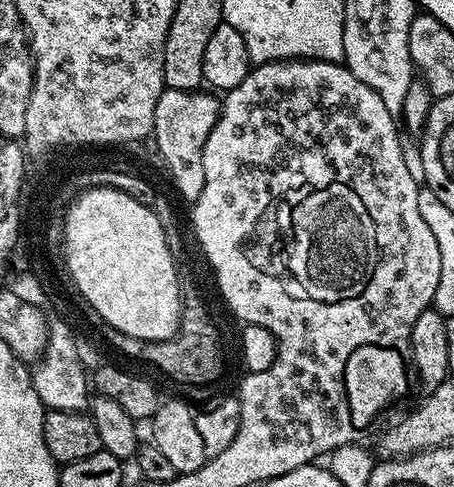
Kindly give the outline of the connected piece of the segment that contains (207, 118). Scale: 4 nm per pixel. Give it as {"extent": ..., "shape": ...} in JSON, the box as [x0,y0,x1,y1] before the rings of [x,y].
{"extent":[155,89,221,204],"shape":[[[165,89],[155,104],[155,132],[161,138],[160,149],[164,151],[169,166],[176,174],[177,185],[173,188],[178,195],[186,198],[189,204],[197,201],[199,192],[203,192],[203,144],[211,136],[217,119],[221,117],[221,102],[213,92],[201,94],[192,90]]]}

